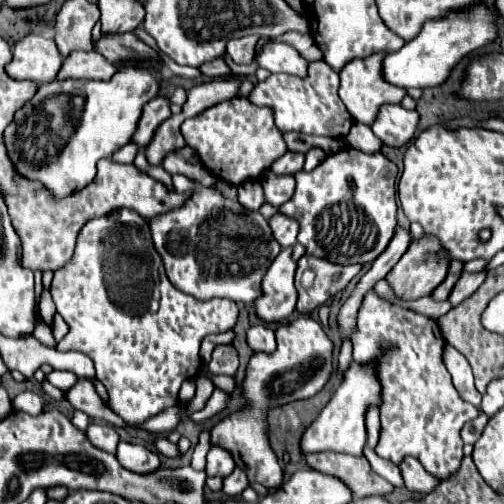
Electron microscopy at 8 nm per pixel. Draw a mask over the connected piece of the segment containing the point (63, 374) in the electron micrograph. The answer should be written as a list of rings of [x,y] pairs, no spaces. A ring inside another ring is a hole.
[[[54,369],[54,371],[50,371],[48,375],[46,375],[46,379],[48,379],[48,383],[52,383],[54,387],[58,387],[58,389],[62,389],[62,391],[68,391],[68,387],[72,387],[72,383],[76,383],[76,375],[74,373],[70,373],[70,371],[58,371],[58,369]]]

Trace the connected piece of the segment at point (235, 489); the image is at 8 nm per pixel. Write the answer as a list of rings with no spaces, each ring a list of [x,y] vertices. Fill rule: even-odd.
[[[238,466],[235,467],[234,471],[226,477],[224,481],[224,493],[228,497],[238,497],[249,485],[249,481],[246,473]]]

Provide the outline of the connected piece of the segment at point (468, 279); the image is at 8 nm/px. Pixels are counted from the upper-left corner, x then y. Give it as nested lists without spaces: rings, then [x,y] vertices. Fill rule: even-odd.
[[[464,271],[458,279],[458,283],[454,285],[454,289],[450,291],[450,303],[456,305],[456,303],[462,303],[464,299],[468,299],[468,295],[472,295],[484,283],[484,277],[486,277],[484,271],[480,271],[480,273]]]

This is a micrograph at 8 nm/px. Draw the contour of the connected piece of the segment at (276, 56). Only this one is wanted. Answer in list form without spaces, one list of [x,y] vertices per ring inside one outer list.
[[[266,43],[256,57],[258,67],[268,69],[270,73],[288,73],[288,75],[306,75],[308,61],[286,43]]]

